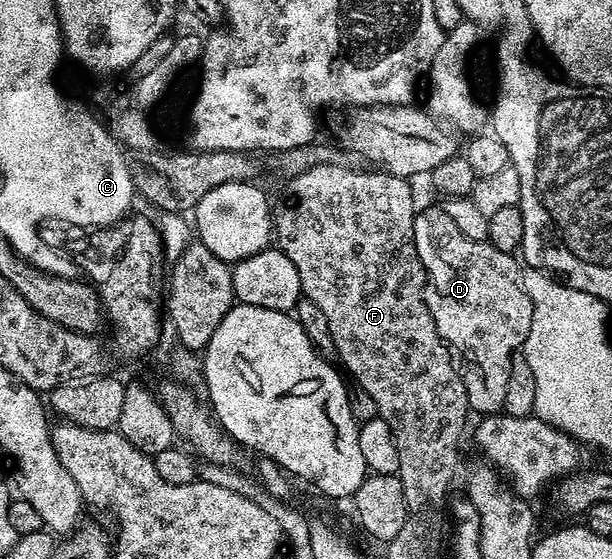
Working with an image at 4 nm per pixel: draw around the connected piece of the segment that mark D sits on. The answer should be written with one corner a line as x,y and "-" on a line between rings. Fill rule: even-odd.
438,205
418,211
413,224
417,256
427,269
427,307
437,324
437,332
453,351
459,374
463,377
467,404
479,416
498,414
506,404
509,392
511,361
522,351
533,324
535,303
527,294
521,281
521,266
515,254
501,252
490,241
469,240
461,228

